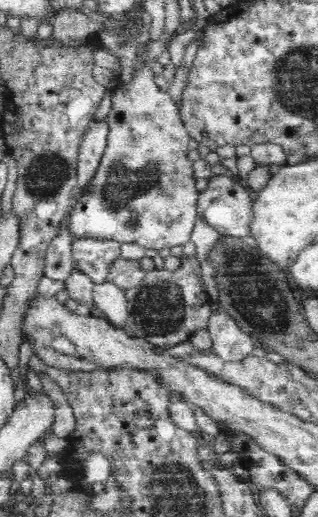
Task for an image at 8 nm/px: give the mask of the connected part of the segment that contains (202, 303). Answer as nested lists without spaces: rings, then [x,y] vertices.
[[[198,255],[184,256],[180,266],[173,271],[168,269],[154,269],[146,271],[140,281],[140,292],[131,305],[131,316],[134,318],[134,328],[142,338],[158,348],[167,349],[190,341],[191,336],[207,328],[212,316],[210,295],[206,292],[202,281],[200,258]]]

